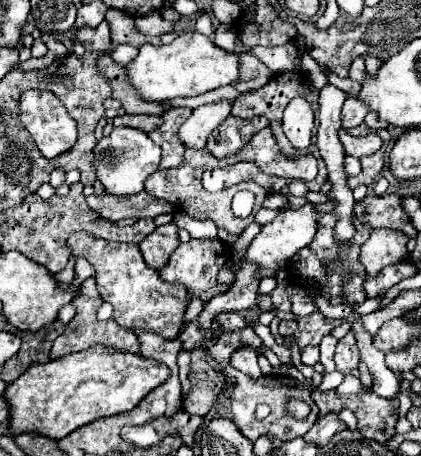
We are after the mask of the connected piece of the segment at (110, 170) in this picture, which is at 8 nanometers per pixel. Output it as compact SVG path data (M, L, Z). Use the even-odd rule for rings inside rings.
M127 126L113 128L111 134L103 136L93 148L93 168L97 180L113 196L127 198L143 192L145 180L159 168L159 164L161 164L161 148L147 136L147 132L137 128L127 128ZM101 152L107 152L107 156L101 158Z

